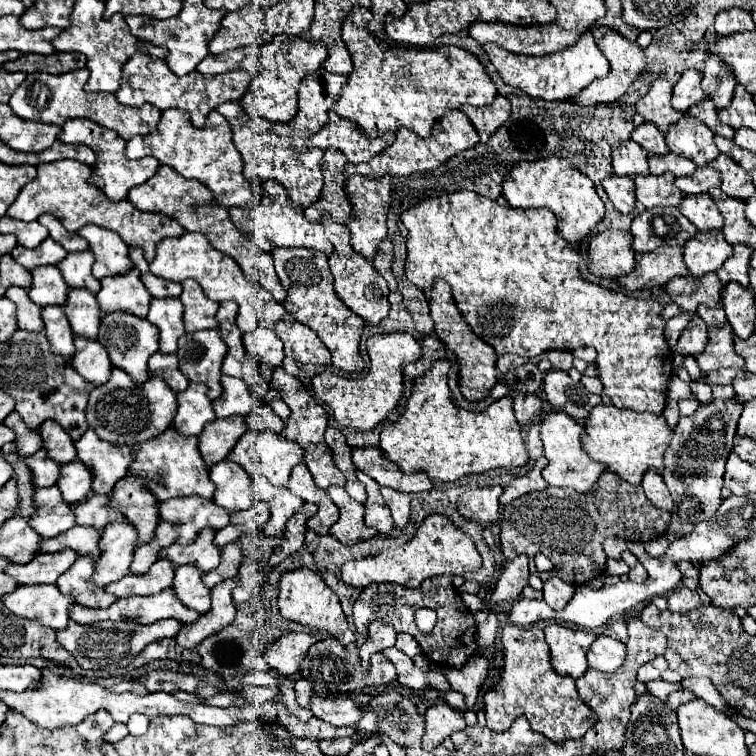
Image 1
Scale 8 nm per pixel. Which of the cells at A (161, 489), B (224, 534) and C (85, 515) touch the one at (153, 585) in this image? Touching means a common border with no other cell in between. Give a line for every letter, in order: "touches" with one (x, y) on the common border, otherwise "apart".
A: apart
B: apart
C: apart

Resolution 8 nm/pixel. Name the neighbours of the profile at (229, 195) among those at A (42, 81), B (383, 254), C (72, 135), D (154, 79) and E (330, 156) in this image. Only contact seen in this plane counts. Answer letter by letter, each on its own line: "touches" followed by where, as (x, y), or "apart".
A: touches (150, 133)
B: apart
C: touches (140, 158)
D: touches (190, 119)
E: apart

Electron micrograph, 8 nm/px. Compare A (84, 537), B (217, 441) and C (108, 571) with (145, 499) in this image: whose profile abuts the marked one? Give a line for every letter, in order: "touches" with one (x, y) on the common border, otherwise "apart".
A: apart
B: apart
C: touches (136, 529)

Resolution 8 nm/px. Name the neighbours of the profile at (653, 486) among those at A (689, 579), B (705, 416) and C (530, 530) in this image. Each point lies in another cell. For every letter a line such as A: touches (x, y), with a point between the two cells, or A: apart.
A: apart
B: touches (669, 491)
C: touches (648, 498)

